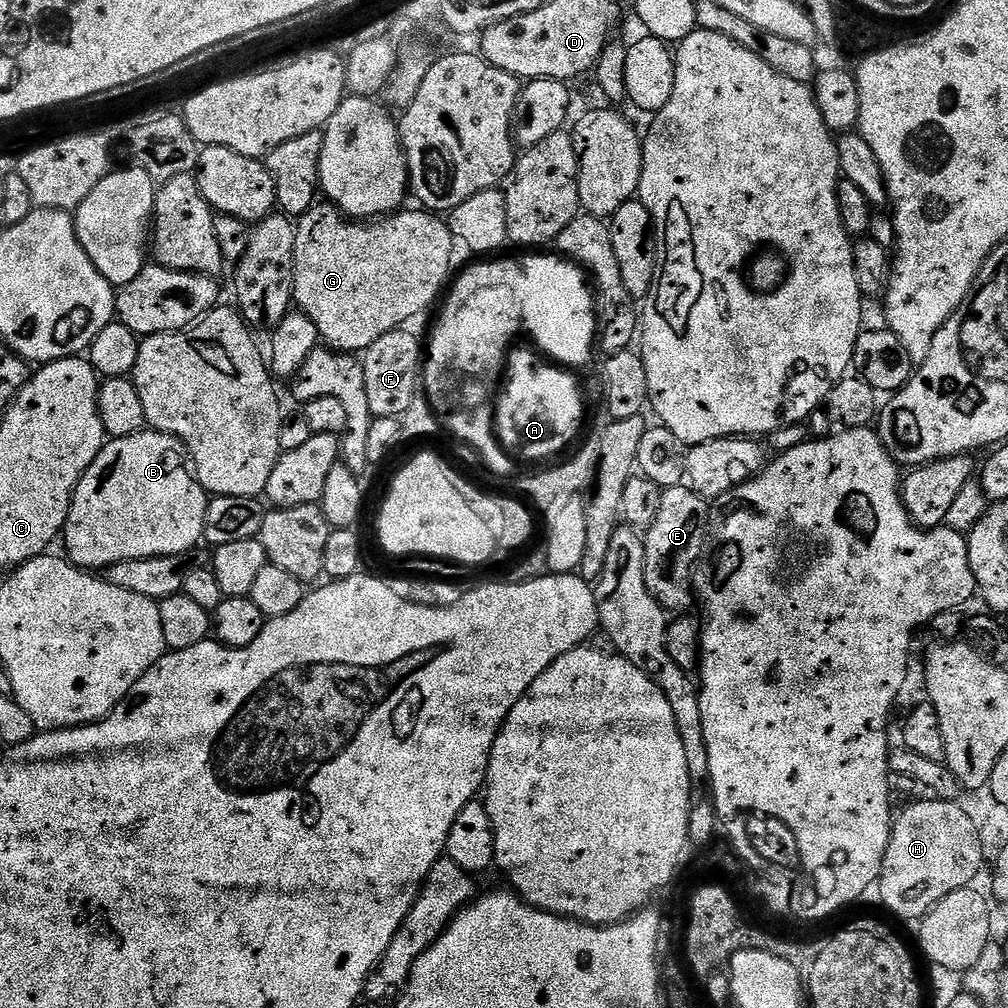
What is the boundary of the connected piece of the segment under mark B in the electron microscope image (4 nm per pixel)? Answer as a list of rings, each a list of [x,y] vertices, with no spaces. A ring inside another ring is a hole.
[[[151,430],[109,439],[72,494],[70,514],[62,533],[67,559],[81,570],[107,570],[114,564],[131,560],[184,556],[204,540],[209,499],[208,493],[196,481],[182,441],[165,432]]]

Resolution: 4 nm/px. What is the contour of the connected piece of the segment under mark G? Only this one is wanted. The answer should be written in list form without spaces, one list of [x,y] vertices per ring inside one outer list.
[[[320,202],[317,203],[315,208],[311,208],[306,215],[299,217],[296,224],[296,237],[294,238],[294,286],[292,287],[292,298],[295,307],[299,311],[305,312],[310,318],[310,322],[314,322],[314,326],[318,328],[321,341],[329,349],[335,350],[340,354],[363,354],[371,344],[378,342],[378,338],[382,338],[382,334],[390,334],[411,325],[408,323],[415,316],[422,315],[436,299],[438,299],[437,301],[441,299],[442,293],[453,275],[452,248],[454,249],[454,241],[452,231],[450,231],[447,223],[439,215],[427,210],[408,211],[401,210],[387,218],[377,219],[375,222],[350,222],[349,217],[345,216],[335,205]]]

